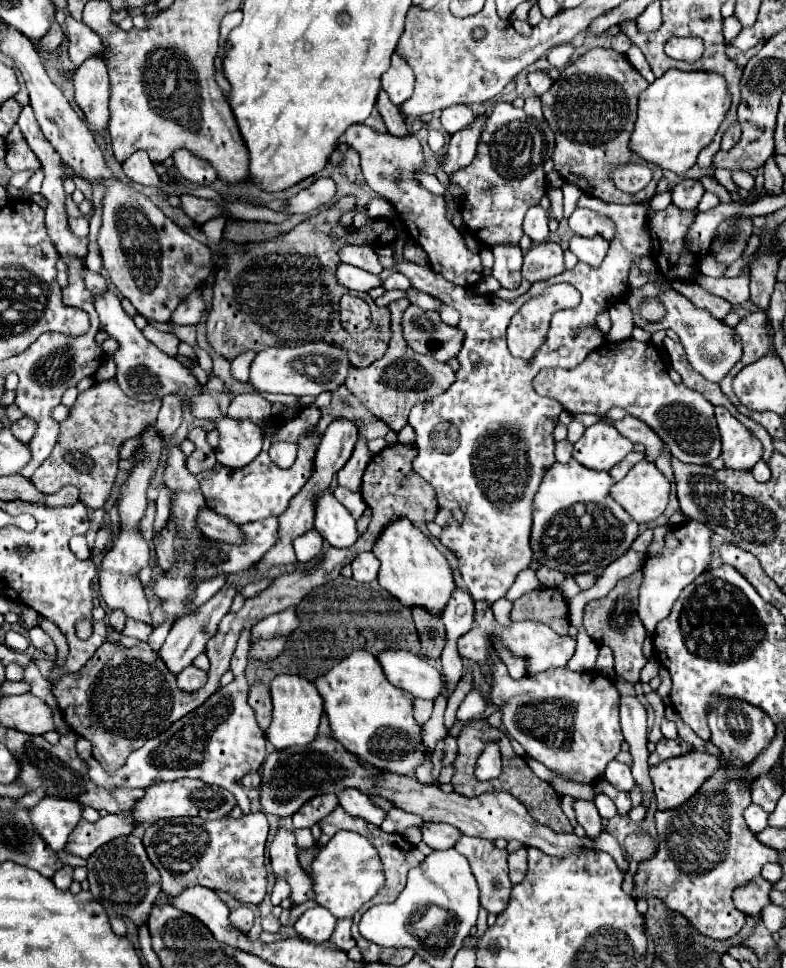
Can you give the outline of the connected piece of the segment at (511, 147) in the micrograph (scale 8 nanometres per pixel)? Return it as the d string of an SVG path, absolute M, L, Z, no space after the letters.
M497 102L493 108L493 114L499 114L499 116L489 116L489 126L483 132L483 142L477 146L477 154L473 162L453 172L451 184L463 190L463 210L461 210L463 222L483 246L489 246L489 248L497 244L517 246L519 238L523 236L521 222L525 218L525 212L531 206L537 206L541 196L545 194L543 162L545 162L545 154L553 154L555 140L547 122L535 120L531 116L527 118L527 114L521 108L515 108L511 102Z

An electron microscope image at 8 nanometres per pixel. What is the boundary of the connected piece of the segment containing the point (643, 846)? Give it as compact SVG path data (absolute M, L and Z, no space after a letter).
M637 832L637 834L631 834L625 838L625 850L629 852L631 860L629 860L629 870L627 870L627 876L625 876L625 884L623 884L623 890L627 894L631 894L633 890L633 874L637 872L637 864L641 860L647 860L653 856L655 852L655 846L653 846L653 840L651 836L647 836L645 832Z

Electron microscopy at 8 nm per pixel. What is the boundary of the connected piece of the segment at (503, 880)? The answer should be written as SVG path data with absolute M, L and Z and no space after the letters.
M465 834L459 836L455 850L465 854L471 864L481 890L481 906L499 914L505 908L513 886L507 876L507 850L497 850L491 840L471 838Z

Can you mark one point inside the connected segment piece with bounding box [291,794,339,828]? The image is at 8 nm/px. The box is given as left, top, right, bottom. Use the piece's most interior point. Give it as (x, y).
(311, 812)

